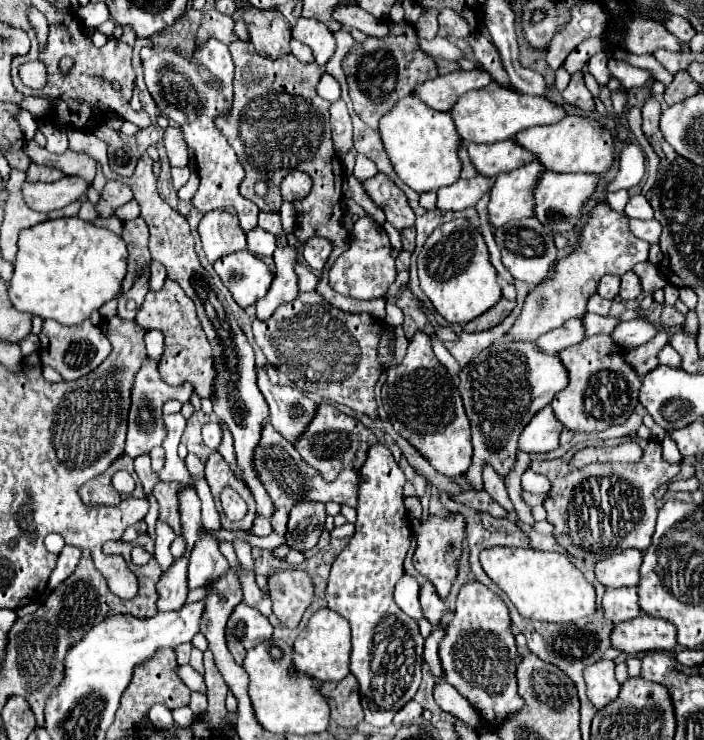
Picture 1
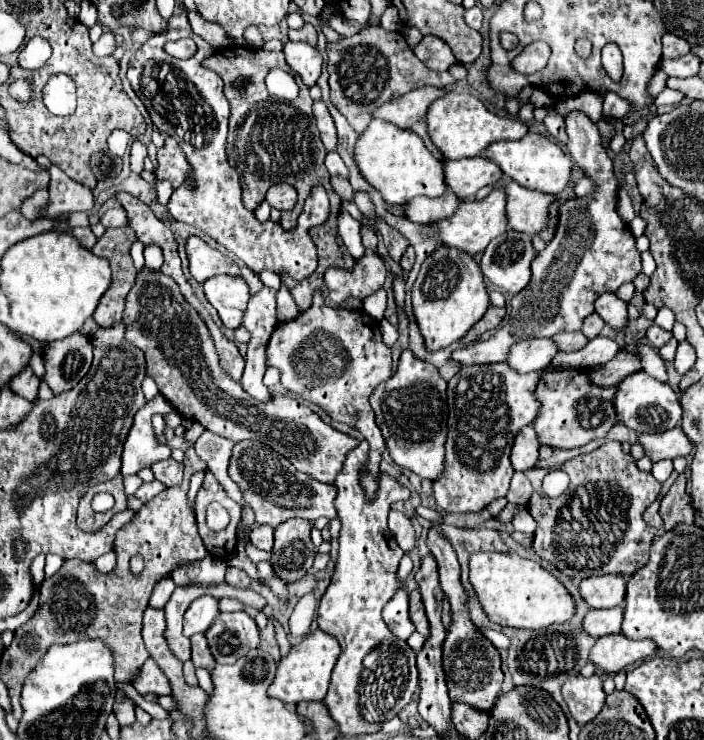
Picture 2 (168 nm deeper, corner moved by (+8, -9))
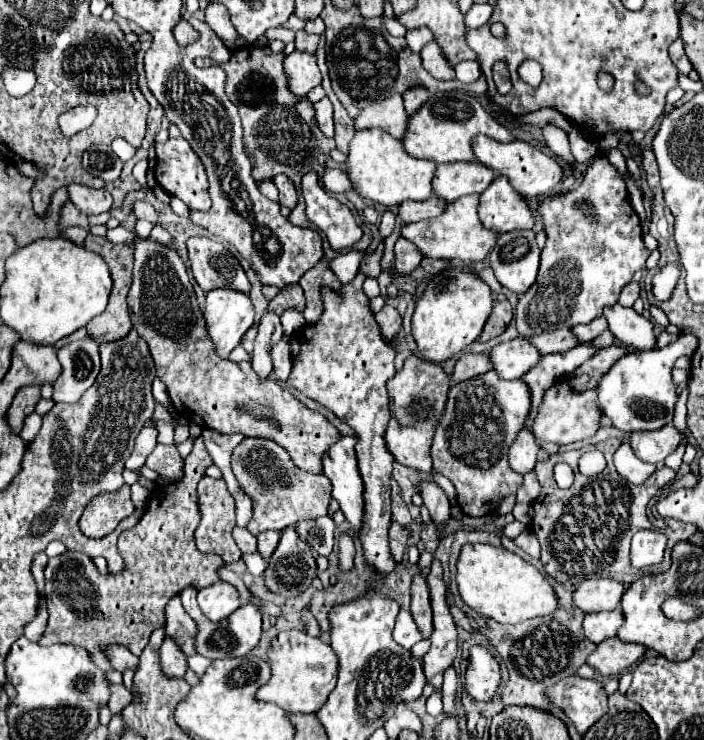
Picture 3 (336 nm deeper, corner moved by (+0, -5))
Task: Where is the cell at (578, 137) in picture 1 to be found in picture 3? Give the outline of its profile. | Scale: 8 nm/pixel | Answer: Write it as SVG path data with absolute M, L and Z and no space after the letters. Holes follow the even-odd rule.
M478 135L474 139L474 155L476 155L476 159L480 163L484 163L486 167L490 167L494 173L508 177L510 183L512 183L512 187L516 187L516 191L522 197L528 197L528 199L550 193L552 189L558 187L558 183L564 177L564 171L562 171L560 163L554 157L546 155L544 151L536 149L532 143L526 143L526 141L500 143L500 141L492 139L492 137Z

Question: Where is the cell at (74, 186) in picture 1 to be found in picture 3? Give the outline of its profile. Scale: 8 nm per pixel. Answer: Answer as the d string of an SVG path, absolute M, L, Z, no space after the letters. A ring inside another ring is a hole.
M72 183L66 189L70 201L86 215L98 215L112 207L112 197L106 189L92 189L80 183Z

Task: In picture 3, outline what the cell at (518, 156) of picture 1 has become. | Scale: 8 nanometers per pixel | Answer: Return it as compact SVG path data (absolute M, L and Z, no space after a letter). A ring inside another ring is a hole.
M478 161L438 165L432 179L434 193L444 201L456 201L470 193L482 193L494 179L494 171Z

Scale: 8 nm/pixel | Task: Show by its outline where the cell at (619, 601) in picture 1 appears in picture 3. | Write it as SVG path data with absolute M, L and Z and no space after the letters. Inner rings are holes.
M614 609L614 611L602 611L602 613L588 613L582 627L584 627L586 639L600 643L608 637L614 637L622 627L622 623L624 623L622 609Z

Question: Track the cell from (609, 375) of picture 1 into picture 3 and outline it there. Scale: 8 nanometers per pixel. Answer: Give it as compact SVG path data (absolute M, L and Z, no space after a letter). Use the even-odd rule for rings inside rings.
M566 379L554 383L542 397L538 415L532 423L532 431L540 441L550 441L556 445L568 445L574 441L588 439L596 435L602 421L602 409L598 407L598 391L574 391Z

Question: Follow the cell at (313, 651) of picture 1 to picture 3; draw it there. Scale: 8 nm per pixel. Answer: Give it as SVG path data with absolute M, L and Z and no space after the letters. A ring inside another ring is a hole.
M300 629L280 631L272 639L268 659L272 665L272 677L258 689L258 699L276 703L288 713L316 713L322 703L326 703L338 675L338 657L328 643L310 637Z

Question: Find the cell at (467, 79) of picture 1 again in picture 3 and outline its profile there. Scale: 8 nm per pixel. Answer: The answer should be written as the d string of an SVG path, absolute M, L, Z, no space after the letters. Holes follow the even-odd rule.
M392 95L384 101L366 107L356 119L356 129L380 127L390 131L390 135L396 135L396 139L404 139L408 131L408 119L410 117L404 109L402 95Z

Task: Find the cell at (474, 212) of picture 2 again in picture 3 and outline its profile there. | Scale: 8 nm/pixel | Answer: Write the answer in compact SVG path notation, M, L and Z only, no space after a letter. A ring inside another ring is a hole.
M466 195L454 203L448 203L446 211L440 217L408 223L402 227L402 237L414 241L414 245L432 259L458 259L464 263L482 261L496 243L496 233L486 229L478 217L480 195Z

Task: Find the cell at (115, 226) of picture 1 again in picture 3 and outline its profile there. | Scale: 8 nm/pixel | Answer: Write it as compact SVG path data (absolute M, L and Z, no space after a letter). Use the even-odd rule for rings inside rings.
M70 227L70 229L66 229L62 235L64 235L64 237L68 237L68 239L72 239L74 243L82 245L82 243L86 241L86 237L88 237L88 231L86 231L86 229L82 229L82 227Z

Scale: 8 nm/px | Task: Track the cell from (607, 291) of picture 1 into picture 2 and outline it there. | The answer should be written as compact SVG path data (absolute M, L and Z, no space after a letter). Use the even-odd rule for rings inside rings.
M604 293L596 299L596 313L604 319L608 327L612 327L616 333L626 331L628 327L628 313L626 303L618 299L614 293Z

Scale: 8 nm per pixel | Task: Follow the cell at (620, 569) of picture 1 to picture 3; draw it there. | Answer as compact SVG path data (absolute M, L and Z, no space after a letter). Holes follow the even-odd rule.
M586 579L574 591L574 603L586 611L618 609L624 595L624 585L614 579Z

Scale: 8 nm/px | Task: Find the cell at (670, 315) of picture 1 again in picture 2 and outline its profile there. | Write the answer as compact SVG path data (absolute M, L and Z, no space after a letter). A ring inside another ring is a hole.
M652 325L652 327L648 329L648 333L646 333L646 339L650 341L650 345L652 345L652 347L660 349L662 345L666 345L666 343L672 339L672 333L668 333L668 331L660 329L658 325Z

